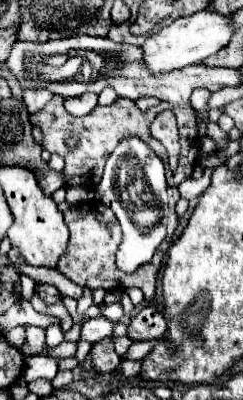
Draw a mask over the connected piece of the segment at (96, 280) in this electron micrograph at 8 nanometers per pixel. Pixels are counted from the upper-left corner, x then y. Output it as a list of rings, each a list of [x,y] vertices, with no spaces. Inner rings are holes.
[[[86,202],[86,204],[80,204],[80,206],[68,208],[64,212],[64,222],[70,228],[70,242],[68,242],[68,250],[66,250],[64,258],[60,258],[60,262],[56,266],[58,272],[68,276],[74,284],[88,286],[92,290],[94,288],[122,290],[122,288],[128,288],[128,286],[138,286],[144,292],[146,302],[154,300],[156,276],[158,276],[158,270],[162,266],[162,260],[164,260],[164,254],[160,250],[154,254],[154,258],[148,264],[140,266],[134,274],[124,274],[116,268],[116,262],[114,262],[122,230],[120,230],[120,224],[114,216],[114,212],[106,204]]]

